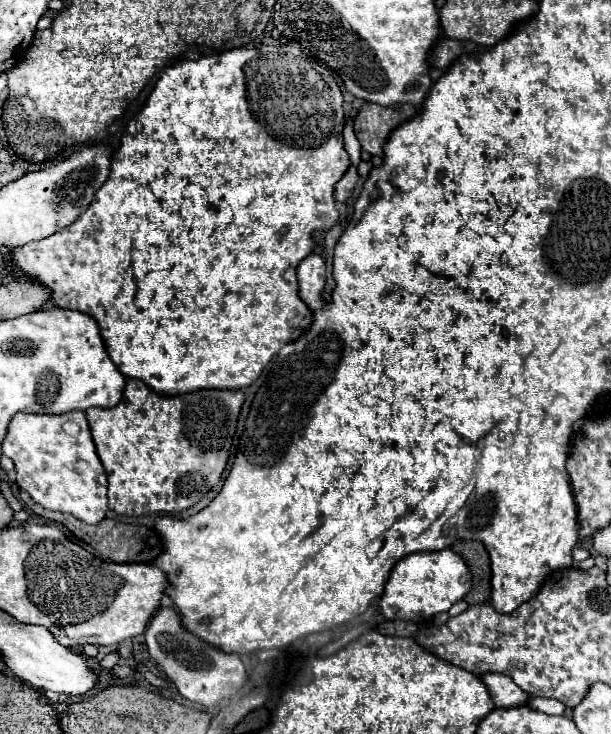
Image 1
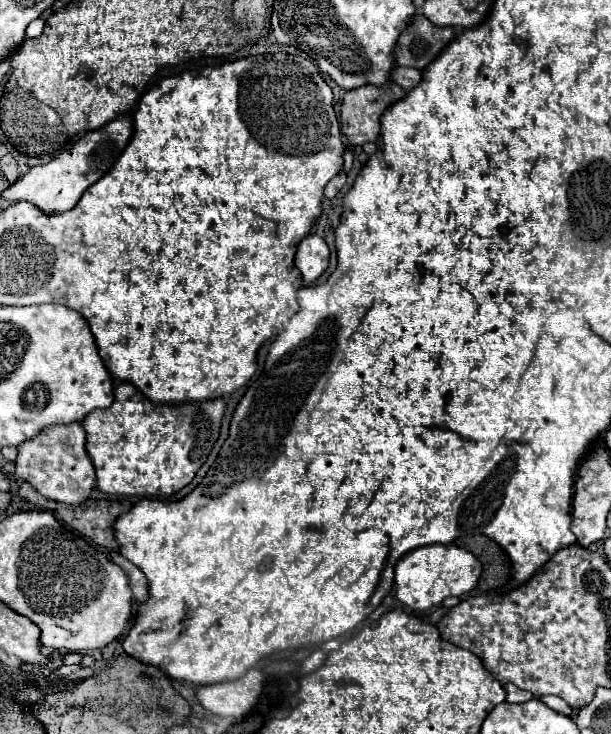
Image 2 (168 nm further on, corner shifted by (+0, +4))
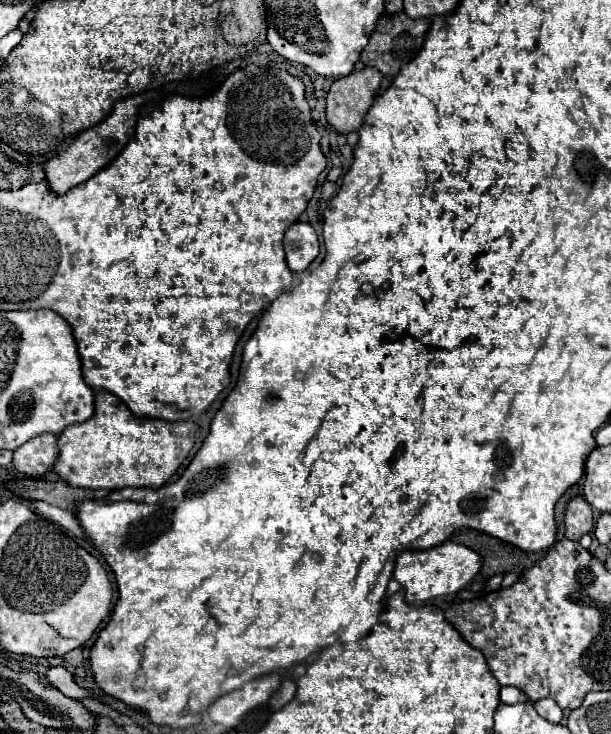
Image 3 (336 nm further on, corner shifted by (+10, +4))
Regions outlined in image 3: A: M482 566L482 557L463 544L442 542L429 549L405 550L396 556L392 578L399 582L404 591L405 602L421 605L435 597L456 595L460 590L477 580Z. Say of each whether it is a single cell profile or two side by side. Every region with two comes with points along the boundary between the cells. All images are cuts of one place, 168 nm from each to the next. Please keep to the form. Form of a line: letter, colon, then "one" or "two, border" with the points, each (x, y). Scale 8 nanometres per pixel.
A: one

